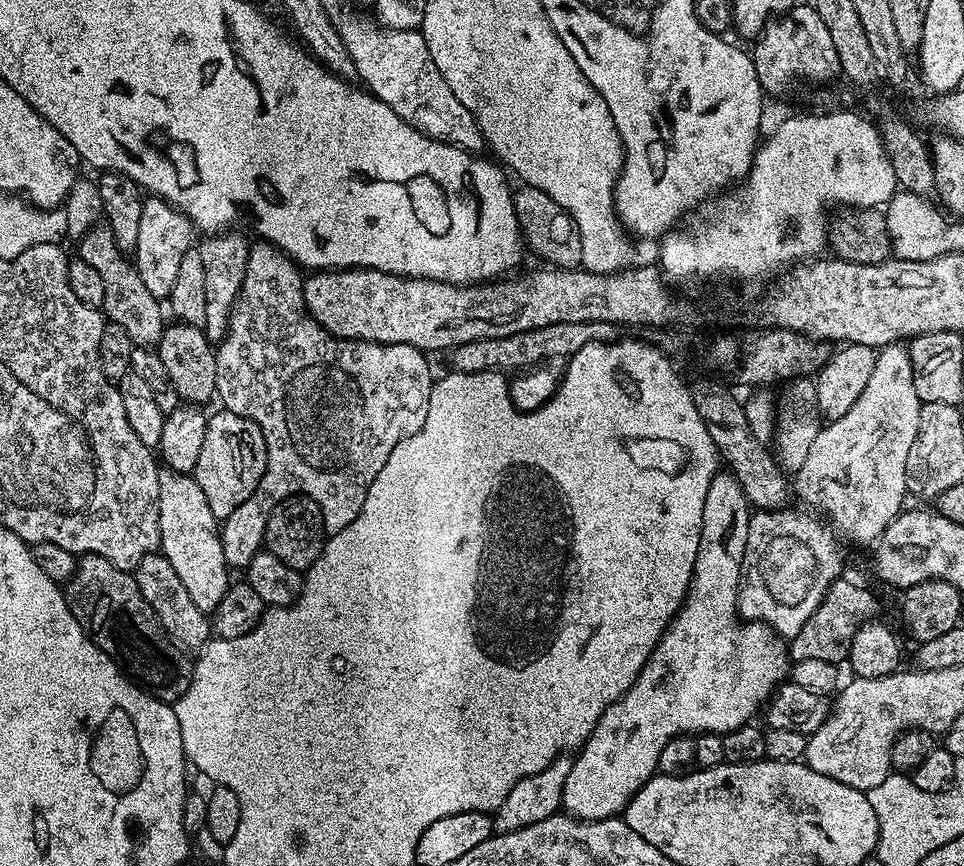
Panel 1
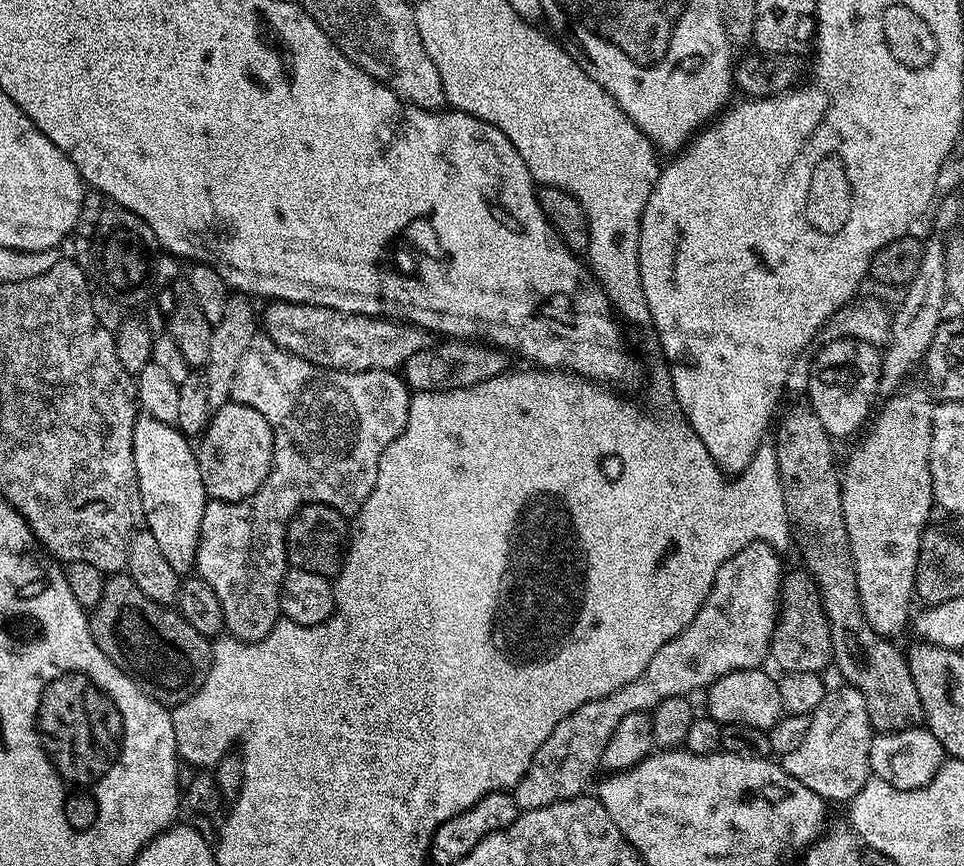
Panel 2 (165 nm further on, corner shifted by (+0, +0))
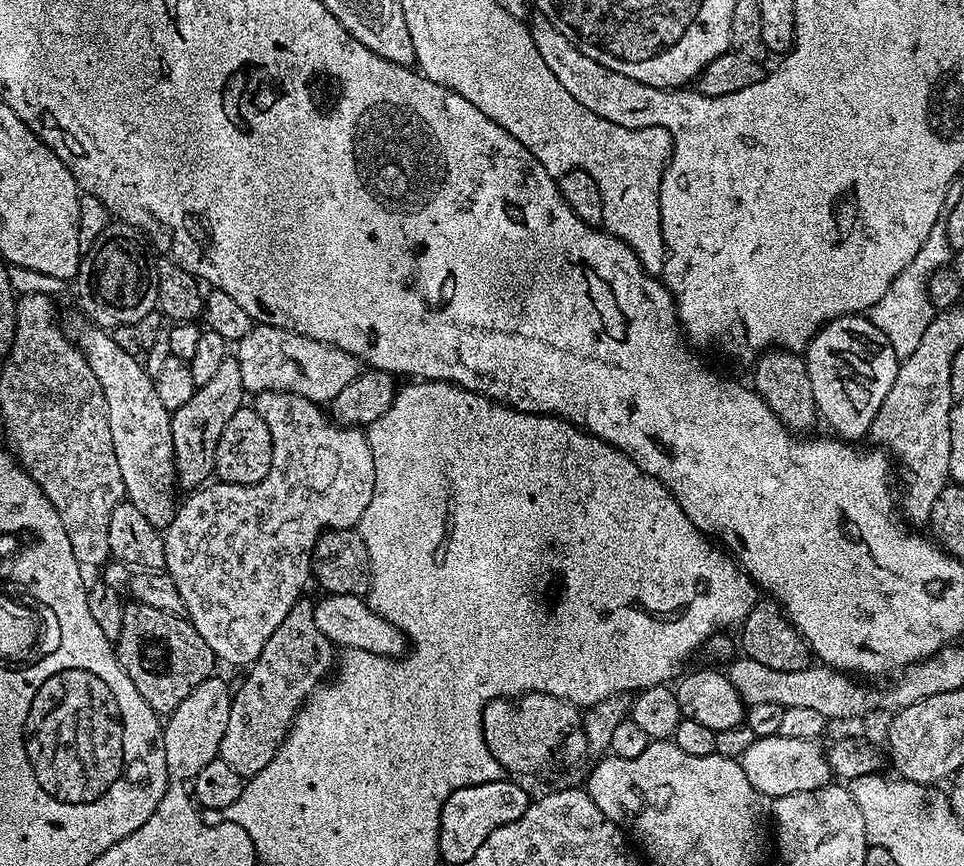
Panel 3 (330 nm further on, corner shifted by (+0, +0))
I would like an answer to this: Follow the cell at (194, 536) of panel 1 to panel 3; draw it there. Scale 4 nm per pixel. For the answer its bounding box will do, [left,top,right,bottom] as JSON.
[78,327,178,530]

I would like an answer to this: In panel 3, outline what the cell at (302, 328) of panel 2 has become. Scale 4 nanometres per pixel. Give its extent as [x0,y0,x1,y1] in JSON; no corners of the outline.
[234,324,362,406]

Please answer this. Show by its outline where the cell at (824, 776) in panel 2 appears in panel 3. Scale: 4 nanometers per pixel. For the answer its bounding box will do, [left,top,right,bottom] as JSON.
[739,736,833,798]

